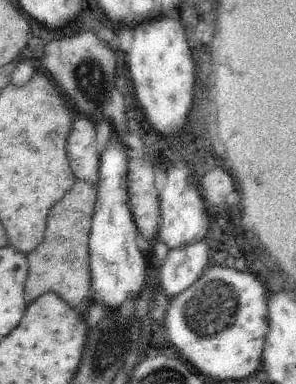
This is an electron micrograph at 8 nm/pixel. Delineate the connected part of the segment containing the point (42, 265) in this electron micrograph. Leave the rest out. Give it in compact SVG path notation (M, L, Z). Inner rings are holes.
M76 180L71 190L51 208L43 242L31 254L26 254L28 277L24 284L24 298L28 305L42 294L52 292L75 308L91 294L88 238L97 192L98 186Z

